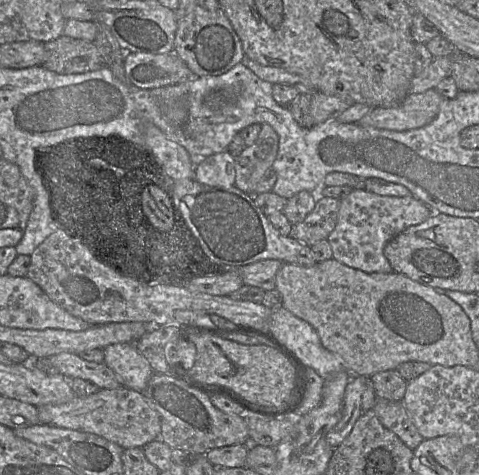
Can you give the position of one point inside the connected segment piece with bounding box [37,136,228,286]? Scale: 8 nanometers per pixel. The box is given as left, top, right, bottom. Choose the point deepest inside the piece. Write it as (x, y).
(110, 193)

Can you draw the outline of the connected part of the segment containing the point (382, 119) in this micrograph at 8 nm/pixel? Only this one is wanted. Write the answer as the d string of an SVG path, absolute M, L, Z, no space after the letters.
M435 88L411 94L397 106L375 107L358 124L384 130L407 131L429 124L438 114L441 103L448 99Z

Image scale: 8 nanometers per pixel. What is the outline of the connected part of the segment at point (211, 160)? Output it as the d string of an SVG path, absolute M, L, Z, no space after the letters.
M228 150L196 162L194 179L200 184L212 187L231 187L235 185L235 158Z

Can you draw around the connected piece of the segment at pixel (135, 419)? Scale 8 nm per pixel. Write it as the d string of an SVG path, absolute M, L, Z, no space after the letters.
M126 387L99 389L87 397L75 396L64 404L46 404L36 407L41 424L92 433L124 449L143 448L146 444L160 439L160 415L141 391Z

